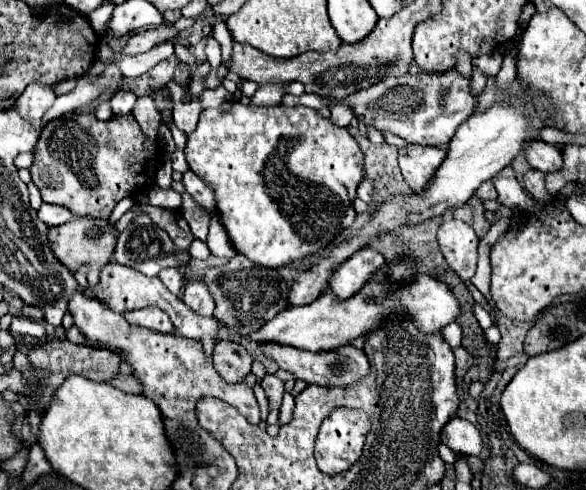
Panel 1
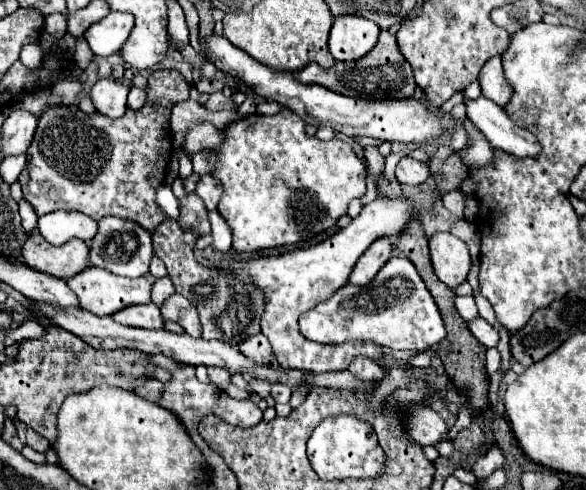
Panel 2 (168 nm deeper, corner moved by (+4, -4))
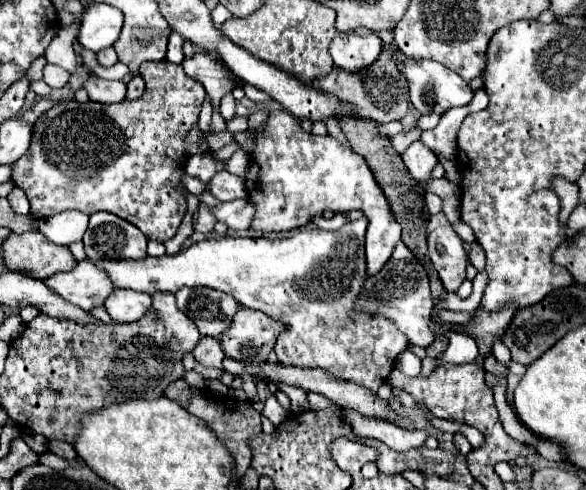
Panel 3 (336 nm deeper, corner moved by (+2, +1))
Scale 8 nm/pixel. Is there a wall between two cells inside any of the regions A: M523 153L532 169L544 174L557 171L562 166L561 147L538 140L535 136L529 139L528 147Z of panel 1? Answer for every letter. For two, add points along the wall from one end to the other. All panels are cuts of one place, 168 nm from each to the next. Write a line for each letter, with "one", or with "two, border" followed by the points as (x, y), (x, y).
A: one

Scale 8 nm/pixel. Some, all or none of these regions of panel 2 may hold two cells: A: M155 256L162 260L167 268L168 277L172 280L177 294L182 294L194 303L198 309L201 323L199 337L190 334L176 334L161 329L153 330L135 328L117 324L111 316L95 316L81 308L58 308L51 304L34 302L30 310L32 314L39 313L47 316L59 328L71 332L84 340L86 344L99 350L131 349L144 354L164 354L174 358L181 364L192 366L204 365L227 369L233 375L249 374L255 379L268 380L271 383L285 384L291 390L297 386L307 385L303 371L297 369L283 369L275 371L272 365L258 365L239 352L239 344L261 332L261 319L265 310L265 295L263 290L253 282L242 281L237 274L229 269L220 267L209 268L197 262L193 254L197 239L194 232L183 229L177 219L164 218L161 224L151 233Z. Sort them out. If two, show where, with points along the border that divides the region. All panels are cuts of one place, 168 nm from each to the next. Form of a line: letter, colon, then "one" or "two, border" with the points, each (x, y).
A: two, border (201, 334), (205, 339), (217, 339), (237, 348)

